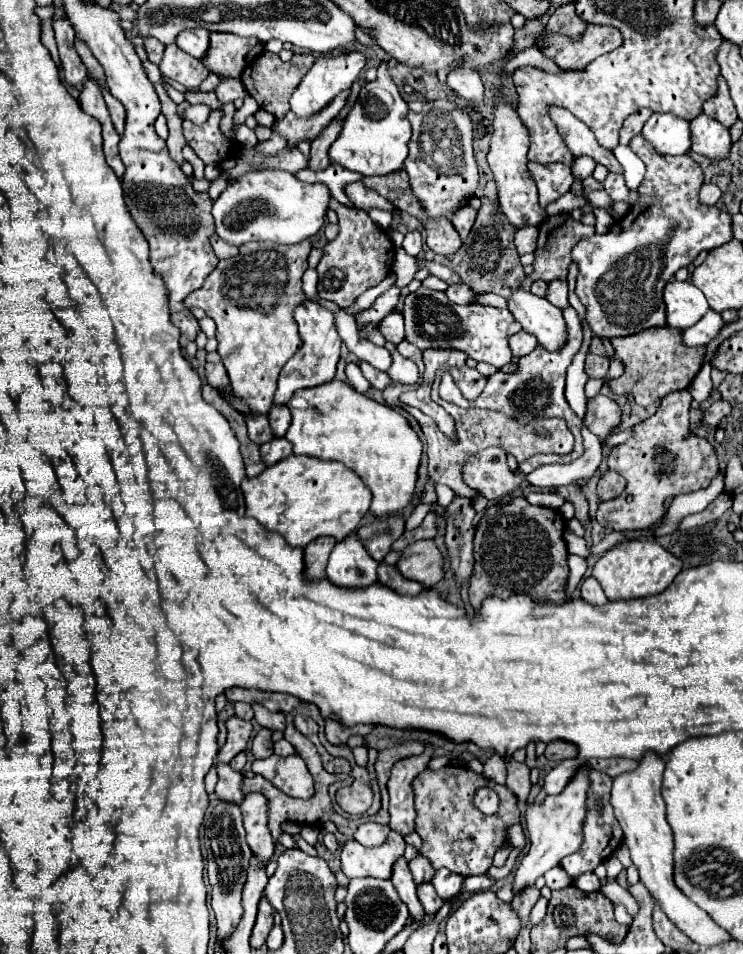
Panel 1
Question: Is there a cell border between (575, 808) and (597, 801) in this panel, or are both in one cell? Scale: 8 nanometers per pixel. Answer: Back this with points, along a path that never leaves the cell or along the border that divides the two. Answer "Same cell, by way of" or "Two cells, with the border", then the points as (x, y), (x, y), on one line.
Two cells, with the border (561, 865), (561, 861), (566, 856), (575, 854), (577, 849), (582, 847), (583, 825), (586, 819), (588, 792), (591, 786), (590, 768)

